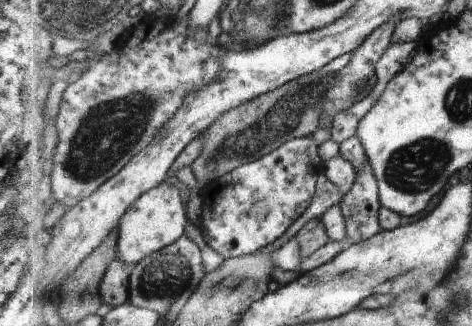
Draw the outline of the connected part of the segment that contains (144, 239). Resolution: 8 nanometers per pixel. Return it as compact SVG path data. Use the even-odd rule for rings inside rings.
M161 183L159 186L146 192L123 215L119 226L118 256L127 266L128 270L144 261L150 254L163 250L166 246L177 242L185 234L186 205L181 200L179 188L173 184Z

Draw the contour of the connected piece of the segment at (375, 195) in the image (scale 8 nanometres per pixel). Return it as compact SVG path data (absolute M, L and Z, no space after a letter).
M370 162L356 176L353 188L340 203L352 244L369 240L381 230L379 183Z

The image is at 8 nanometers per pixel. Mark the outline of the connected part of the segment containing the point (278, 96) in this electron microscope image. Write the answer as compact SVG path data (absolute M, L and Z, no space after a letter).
M315 71L224 112L201 133L204 149L191 166L197 185L205 187L211 180L225 176L245 163L255 162L299 136L311 137L319 130L327 90L335 78L335 73L326 75Z

